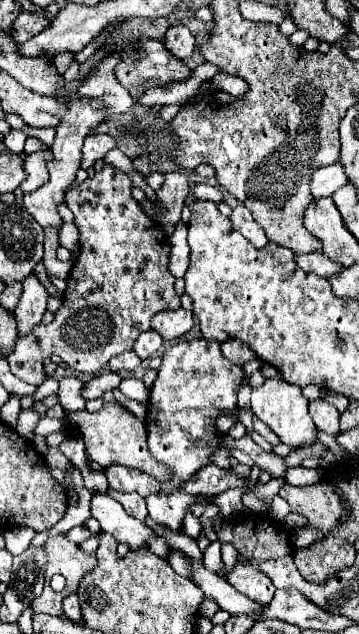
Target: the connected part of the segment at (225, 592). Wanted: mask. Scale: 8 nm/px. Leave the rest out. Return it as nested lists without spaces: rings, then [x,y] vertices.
[[[187,558],[187,560],[191,562],[191,568],[193,568],[193,582],[197,586],[201,586],[205,596],[213,598],[221,610],[227,610],[231,616],[237,616],[237,614],[249,616],[249,612],[263,608],[261,604],[255,604],[247,596],[239,594],[223,576],[207,570],[201,562],[197,562],[193,558]]]

